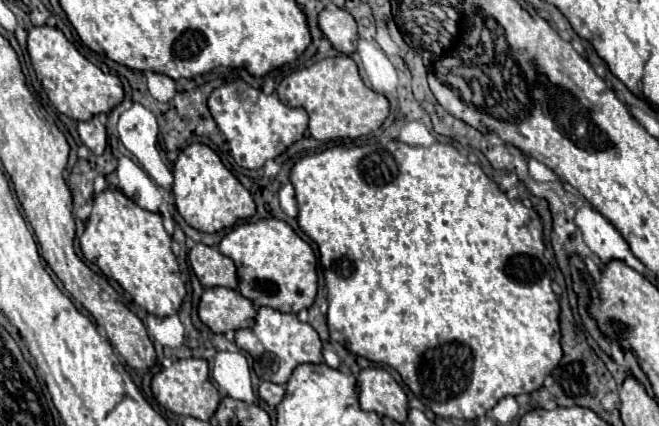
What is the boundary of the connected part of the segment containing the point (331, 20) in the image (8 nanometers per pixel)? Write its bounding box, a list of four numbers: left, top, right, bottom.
[320,8,358,54]

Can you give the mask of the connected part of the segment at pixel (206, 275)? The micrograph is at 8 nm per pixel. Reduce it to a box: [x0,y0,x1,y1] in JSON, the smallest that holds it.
[188,244,238,290]

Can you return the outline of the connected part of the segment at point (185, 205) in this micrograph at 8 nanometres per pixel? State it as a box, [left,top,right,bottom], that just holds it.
[172,144,256,232]

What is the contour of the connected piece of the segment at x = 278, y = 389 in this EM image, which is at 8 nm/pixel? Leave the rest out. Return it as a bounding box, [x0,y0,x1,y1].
[258,382,286,406]

